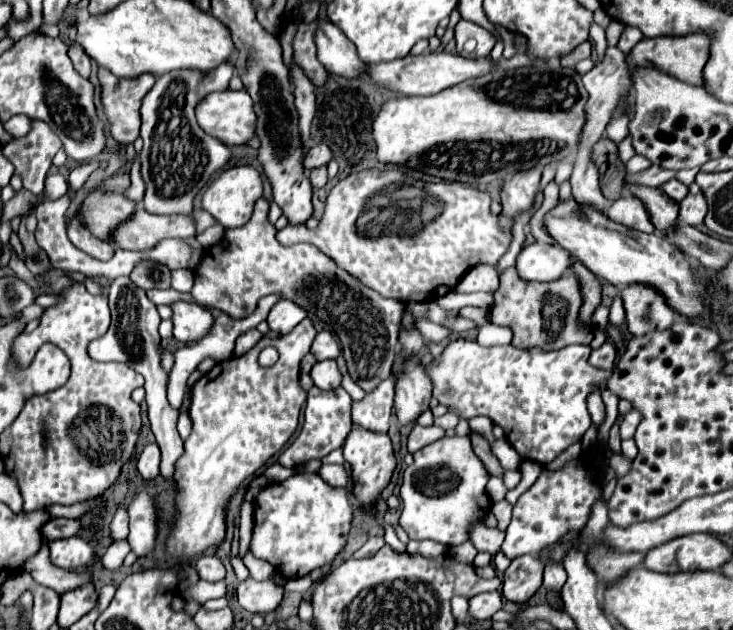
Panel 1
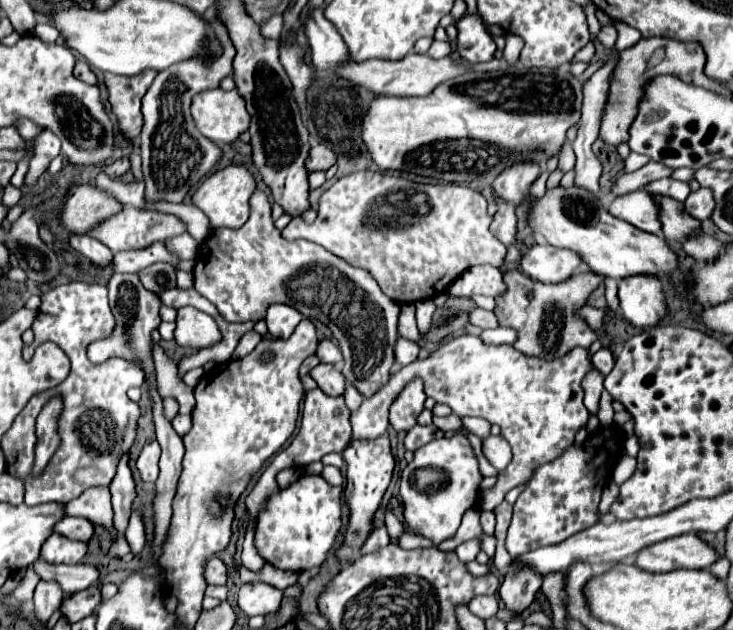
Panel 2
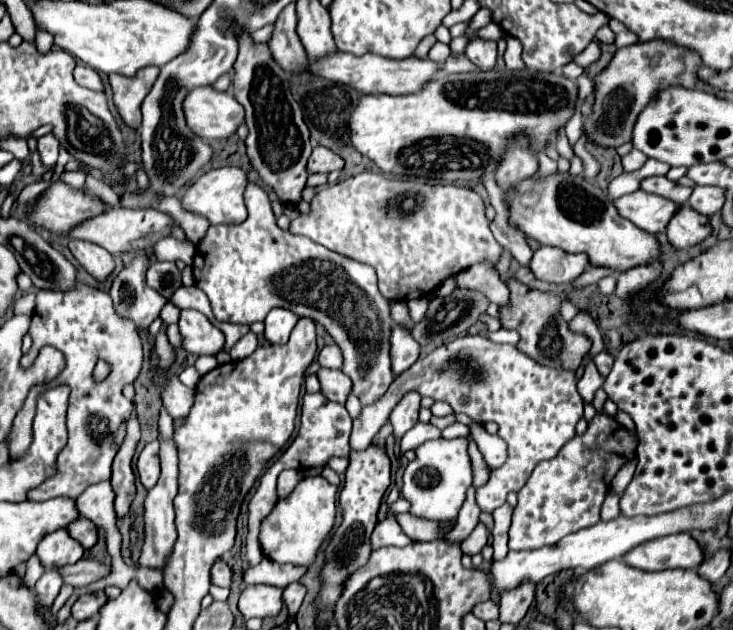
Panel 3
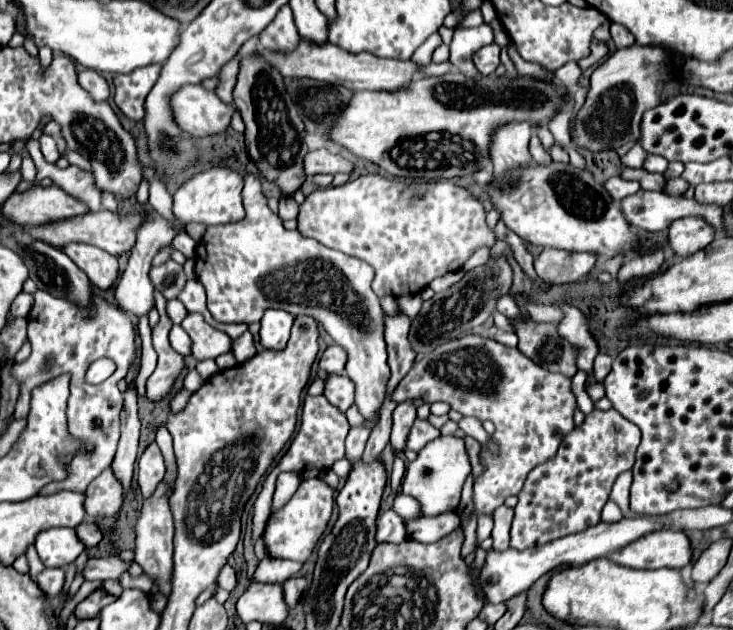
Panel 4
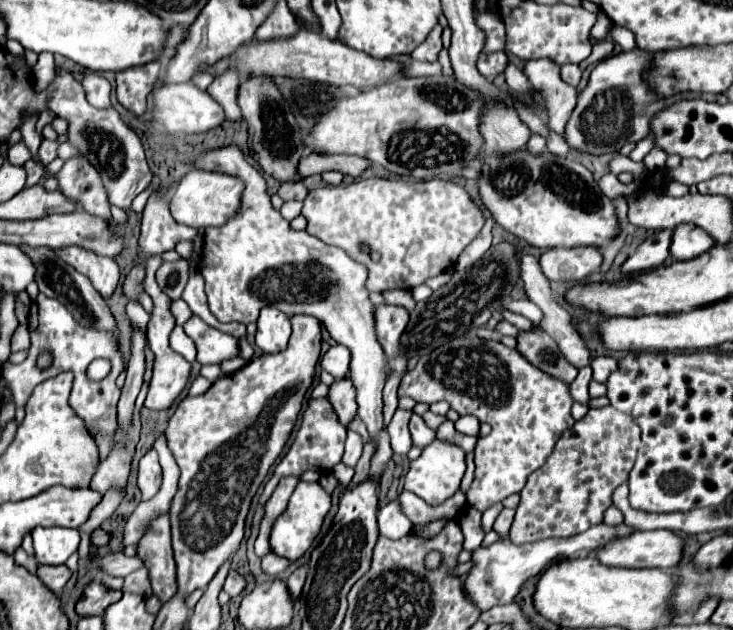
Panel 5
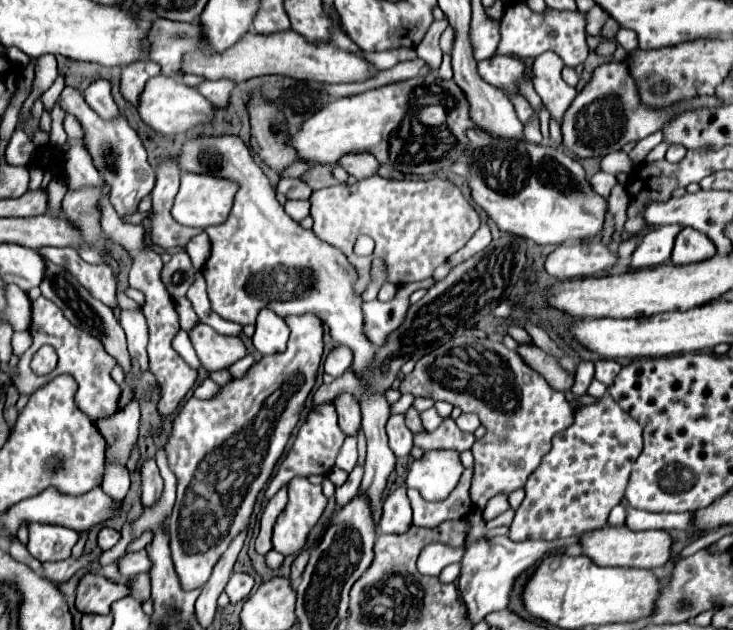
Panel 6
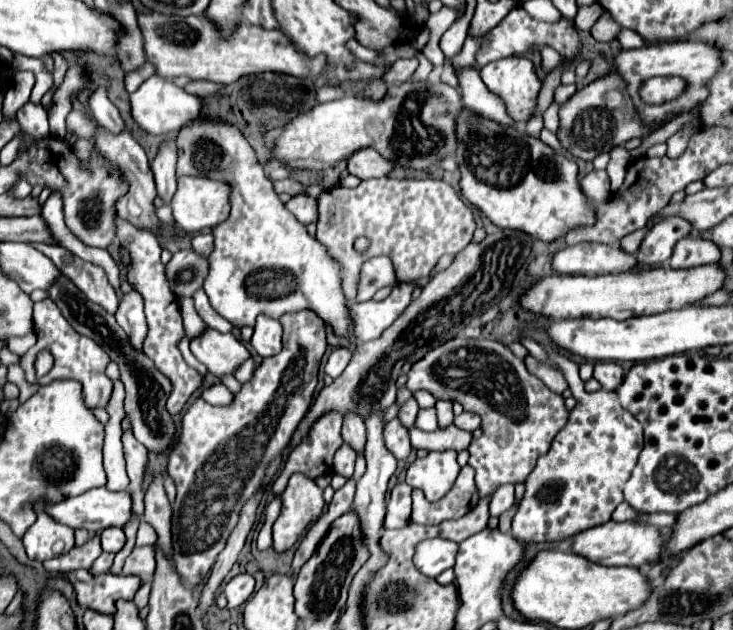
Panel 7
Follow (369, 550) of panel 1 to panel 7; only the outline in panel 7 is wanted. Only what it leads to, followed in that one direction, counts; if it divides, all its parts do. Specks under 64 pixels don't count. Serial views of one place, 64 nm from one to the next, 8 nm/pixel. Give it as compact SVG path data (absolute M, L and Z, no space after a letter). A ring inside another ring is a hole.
M400 482L394 486L394 490L390 494L390 502L388 502L384 528L394 530L394 528L402 528L410 522L410 504L412 504L410 492L412 492L412 488L406 482Z

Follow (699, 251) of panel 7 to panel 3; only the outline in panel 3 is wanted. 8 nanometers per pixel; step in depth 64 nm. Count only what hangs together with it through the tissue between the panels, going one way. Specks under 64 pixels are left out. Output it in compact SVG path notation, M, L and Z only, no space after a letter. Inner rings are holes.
M684 204L670 220L666 234L674 248L688 250L688 248L702 244L712 234L712 226L708 222L708 216L692 210L688 204Z

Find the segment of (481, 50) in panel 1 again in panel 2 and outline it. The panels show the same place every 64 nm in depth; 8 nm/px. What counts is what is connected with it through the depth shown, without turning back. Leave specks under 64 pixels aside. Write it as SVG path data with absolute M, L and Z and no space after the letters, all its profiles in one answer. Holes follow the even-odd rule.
M480 14L466 16L458 24L458 52L470 62L490 62L496 52L492 36L486 32Z

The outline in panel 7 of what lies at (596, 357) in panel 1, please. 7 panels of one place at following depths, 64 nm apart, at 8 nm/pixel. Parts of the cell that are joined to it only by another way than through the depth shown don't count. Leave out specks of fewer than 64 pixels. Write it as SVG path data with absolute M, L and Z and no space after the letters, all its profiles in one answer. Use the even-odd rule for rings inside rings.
M596 362L594 364L594 378L602 384L604 390L616 392L624 380L624 370L616 362Z

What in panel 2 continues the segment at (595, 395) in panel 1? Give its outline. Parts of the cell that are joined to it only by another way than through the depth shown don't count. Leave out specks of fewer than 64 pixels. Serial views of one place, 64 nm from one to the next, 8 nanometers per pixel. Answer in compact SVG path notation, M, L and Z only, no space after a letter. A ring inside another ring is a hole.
M592 368L592 370L590 370L586 376L584 376L584 380L582 380L584 404L586 404L588 412L592 412L592 414L596 414L596 412L598 412L598 400L600 400L600 392L604 390L602 382L604 382L604 376L602 376L602 374L600 374L596 368Z

